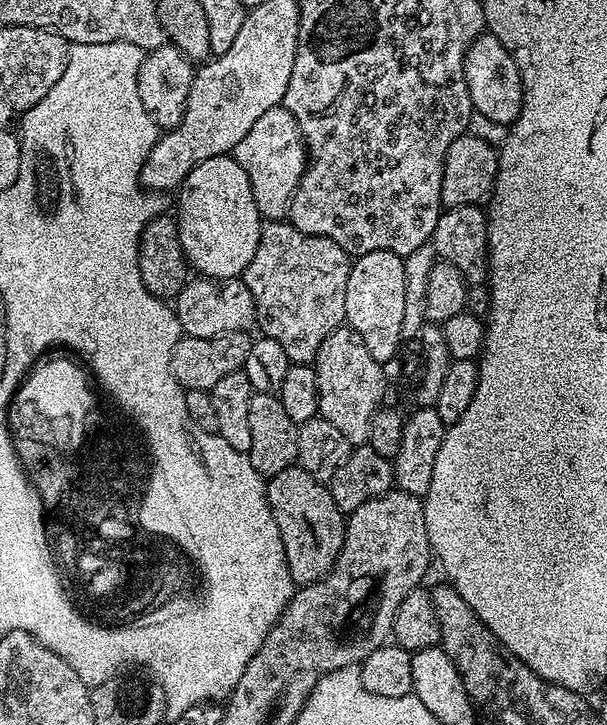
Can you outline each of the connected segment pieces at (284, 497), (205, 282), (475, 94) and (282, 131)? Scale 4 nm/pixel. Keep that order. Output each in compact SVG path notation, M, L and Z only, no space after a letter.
M293 466L267 481L268 501L282 534L286 566L293 585L313 584L332 569L344 541L345 513L334 502L331 487L315 480L306 470Z
M192 278L189 279L187 286L180 291L178 295L174 297L174 311L178 322L180 323L180 331L184 336L193 336L194 338L214 338L215 336L227 336L229 334L244 334L249 330L248 327L253 327L256 324L256 306L254 304L254 298L250 290L245 286L243 279L237 278L235 280L213 280L211 278Z
M481 34L468 48L468 57L464 60L466 86L470 90L475 115L486 116L494 122L513 125L524 105L524 83L520 77L514 58L506 46L494 35Z
M282 106L266 110L266 114L262 114L262 118L254 122L254 127L246 134L246 138L242 138L242 142L238 142L238 146L232 149L230 155L236 159L238 166L242 166L242 170L246 170L246 178L250 178L250 186L254 190L254 202L261 217L268 222L284 220L292 205L296 188L304 177L304 170L308 167L308 150L304 147L304 138L294 114L290 114L290 110Z

